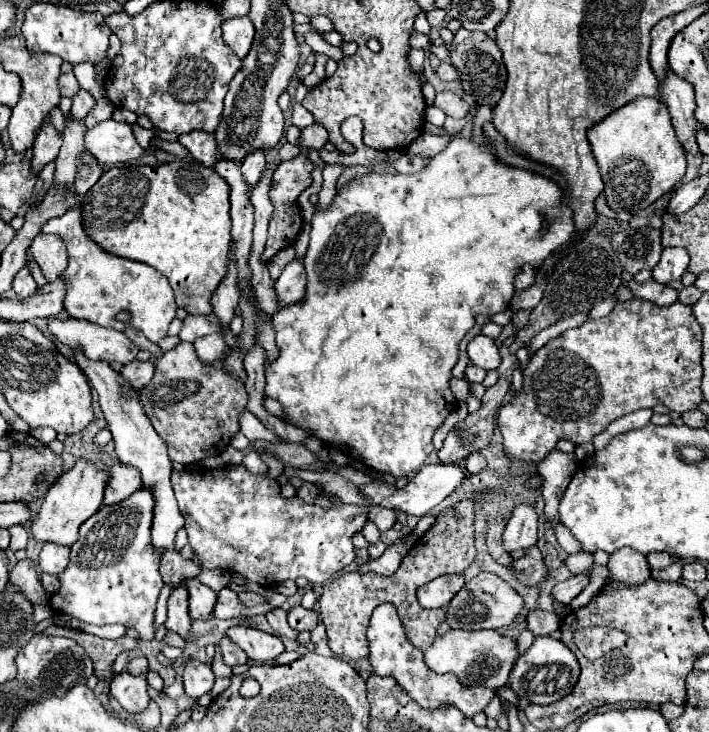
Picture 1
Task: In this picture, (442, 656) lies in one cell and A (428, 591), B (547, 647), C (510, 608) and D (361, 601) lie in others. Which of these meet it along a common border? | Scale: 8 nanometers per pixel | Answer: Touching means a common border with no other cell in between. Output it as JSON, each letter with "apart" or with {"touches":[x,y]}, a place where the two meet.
{"A":"apart","B":{"touches":[510,670]},"C":{"touches":[474,630]},"D":{"touches":[432,643]}}

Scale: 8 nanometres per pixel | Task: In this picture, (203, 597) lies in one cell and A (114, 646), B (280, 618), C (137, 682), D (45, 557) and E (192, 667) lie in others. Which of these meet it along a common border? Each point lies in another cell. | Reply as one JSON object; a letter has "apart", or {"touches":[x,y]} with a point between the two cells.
{"A":"apart","B":"apart","C":"apart","D":"apart","E":"apart"}

